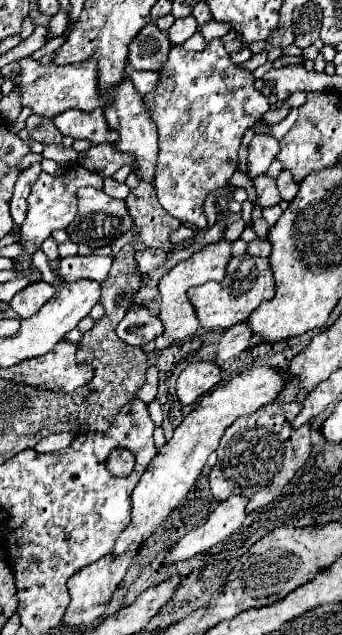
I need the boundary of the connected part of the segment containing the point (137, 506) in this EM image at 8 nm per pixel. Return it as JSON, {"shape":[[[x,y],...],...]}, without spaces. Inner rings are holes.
{"shape":[[[256,367],[236,375],[226,385],[212,389],[200,399],[198,407],[176,427],[174,437],[160,449],[160,453],[154,457],[154,461],[144,471],[140,483],[136,485],[132,493],[132,521],[116,539],[116,545],[112,549],[114,557],[126,553],[130,545],[144,545],[144,541],[154,533],[154,529],[160,527],[166,517],[178,507],[178,503],[188,495],[190,487],[202,473],[208,455],[218,447],[220,437],[224,433],[222,429],[232,425],[236,417],[248,415],[260,409],[262,405],[272,403],[282,385],[284,379],[274,369]]]}

